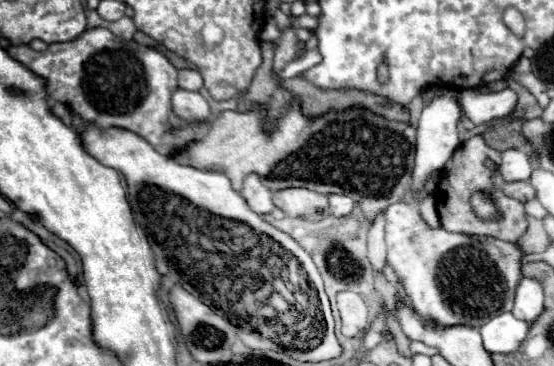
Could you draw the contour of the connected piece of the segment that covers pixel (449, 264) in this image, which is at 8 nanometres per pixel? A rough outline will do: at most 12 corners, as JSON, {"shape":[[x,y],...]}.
{"shape":[[385,210],[417,314],[483,326],[513,308],[521,248]]}

